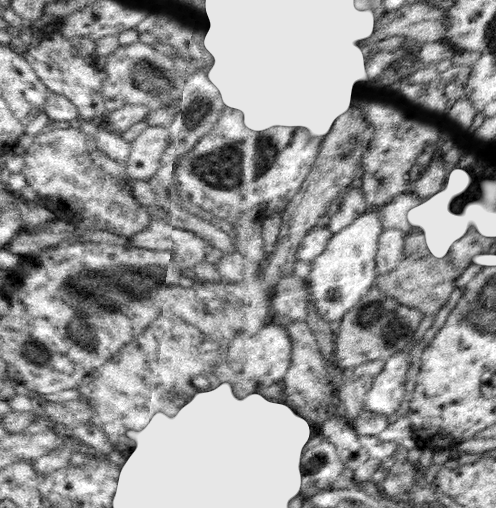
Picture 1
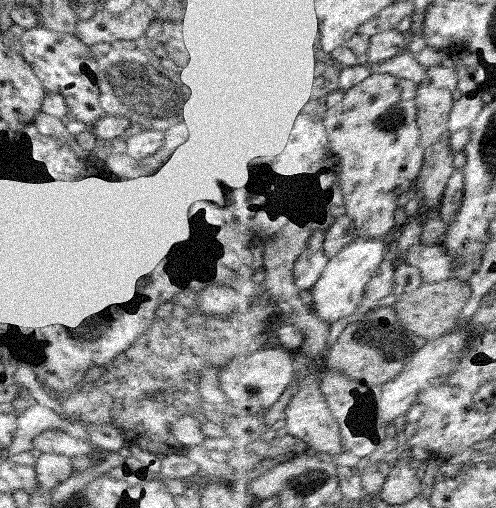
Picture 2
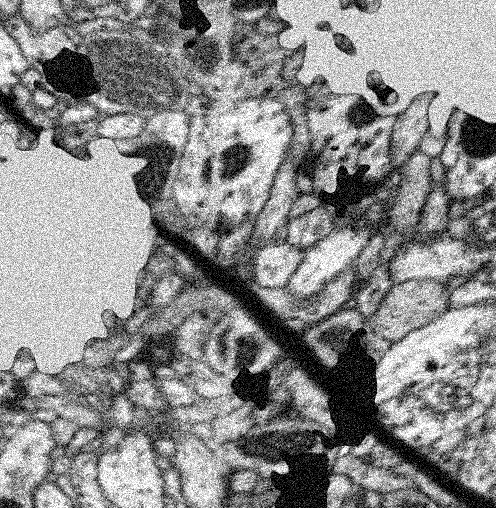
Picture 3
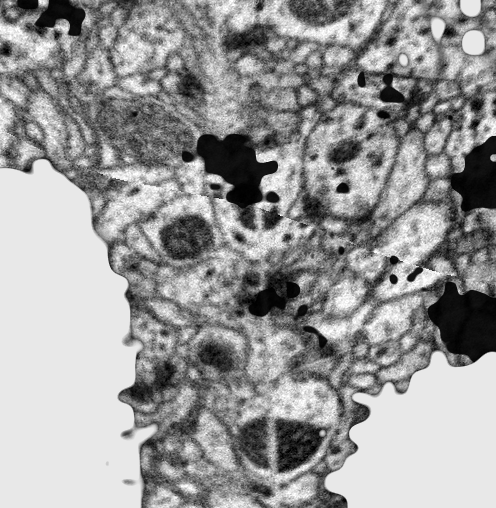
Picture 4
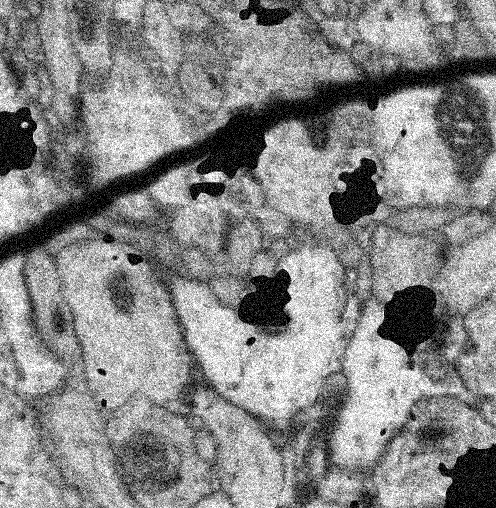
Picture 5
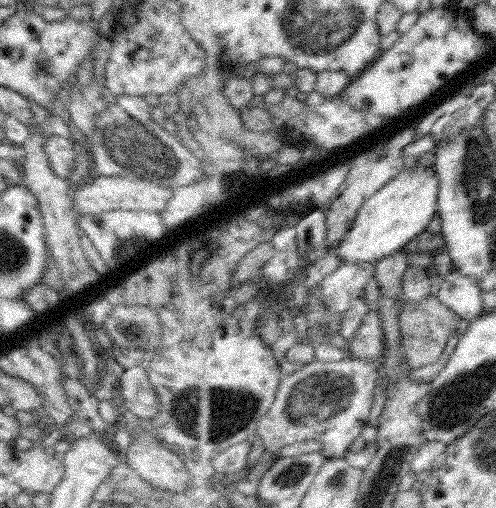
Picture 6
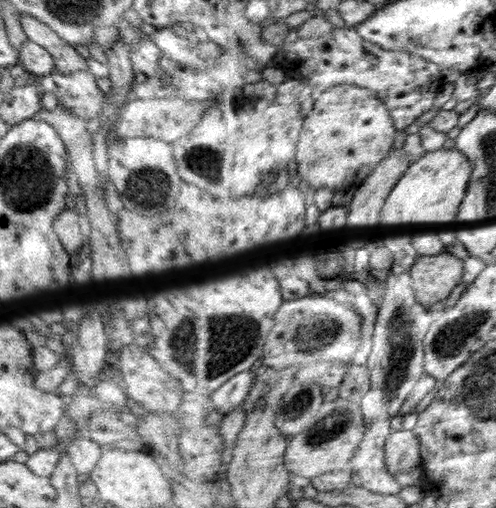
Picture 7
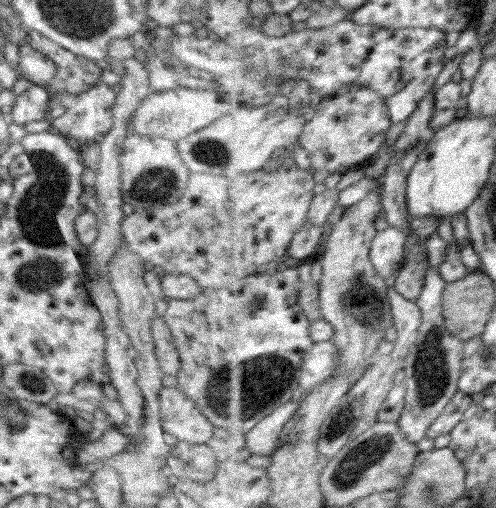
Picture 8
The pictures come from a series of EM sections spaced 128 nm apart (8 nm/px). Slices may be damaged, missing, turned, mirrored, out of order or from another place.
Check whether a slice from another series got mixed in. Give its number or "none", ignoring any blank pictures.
5

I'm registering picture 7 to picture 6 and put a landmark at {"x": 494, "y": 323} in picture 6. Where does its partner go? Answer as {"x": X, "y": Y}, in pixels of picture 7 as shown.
{"x": 495, "y": 271}

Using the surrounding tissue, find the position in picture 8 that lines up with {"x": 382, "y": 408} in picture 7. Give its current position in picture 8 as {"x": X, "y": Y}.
{"x": 415, "y": 431}

